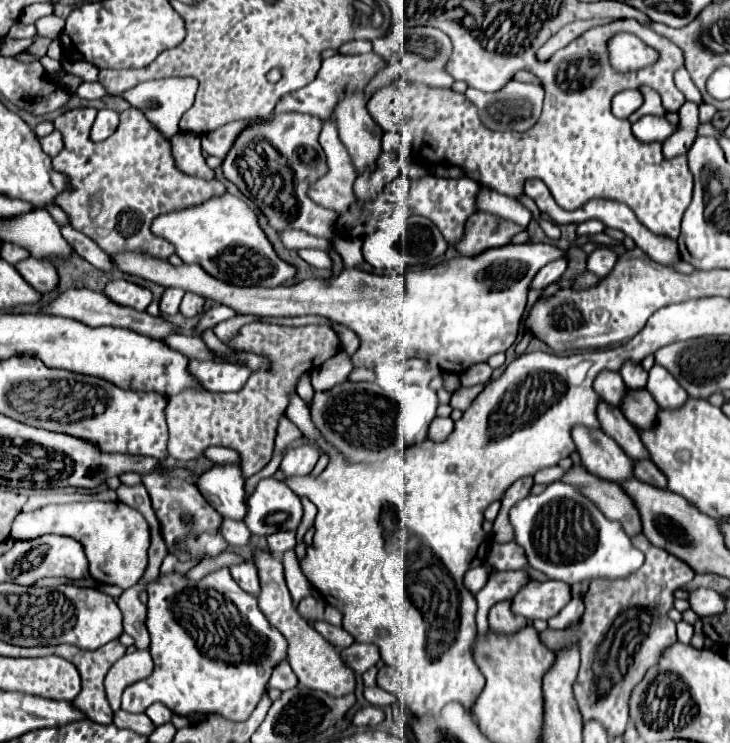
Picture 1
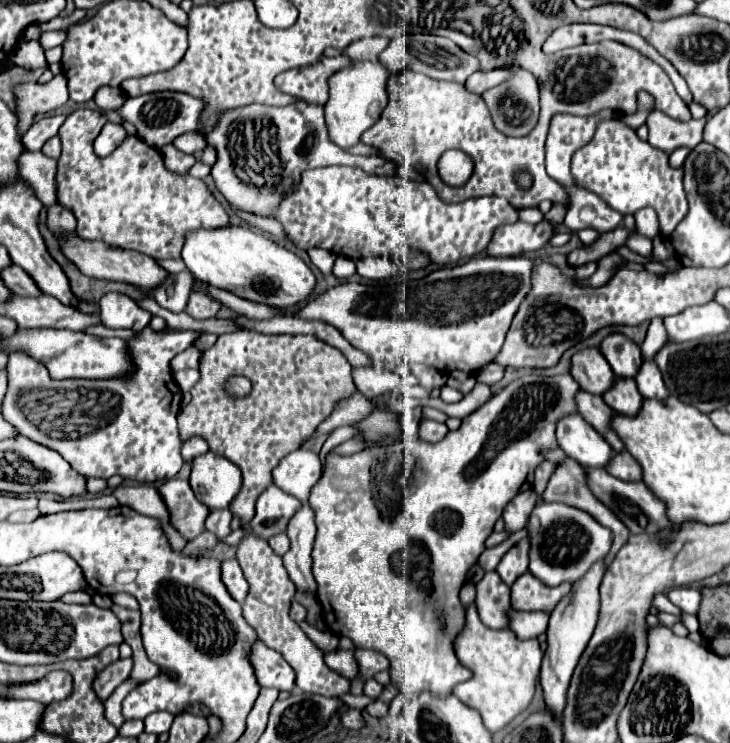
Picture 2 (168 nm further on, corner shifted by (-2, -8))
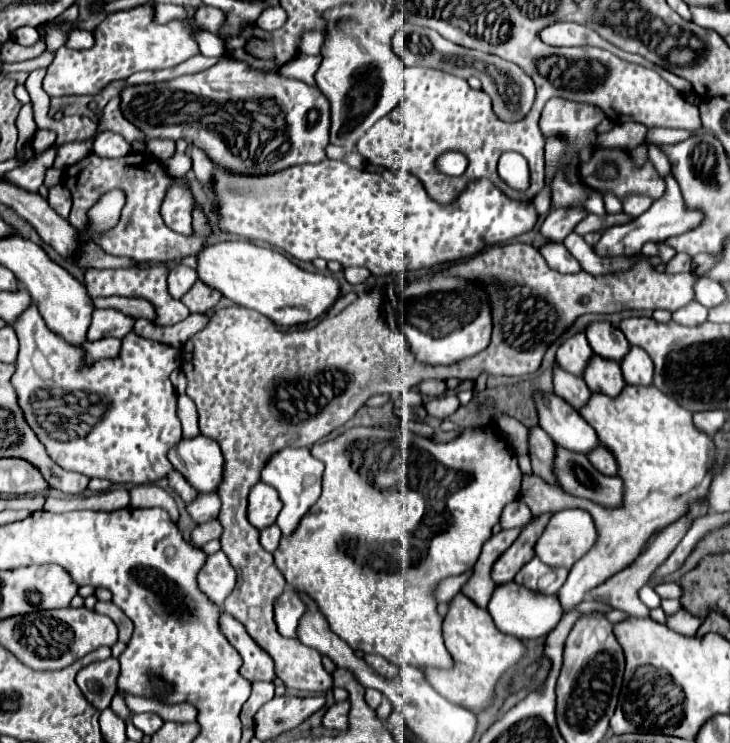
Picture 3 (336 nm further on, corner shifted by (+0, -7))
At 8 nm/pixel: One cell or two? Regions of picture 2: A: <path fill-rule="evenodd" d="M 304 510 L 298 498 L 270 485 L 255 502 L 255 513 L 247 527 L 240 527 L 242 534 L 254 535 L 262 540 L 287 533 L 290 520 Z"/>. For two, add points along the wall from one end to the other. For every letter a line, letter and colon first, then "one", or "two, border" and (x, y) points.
A: one

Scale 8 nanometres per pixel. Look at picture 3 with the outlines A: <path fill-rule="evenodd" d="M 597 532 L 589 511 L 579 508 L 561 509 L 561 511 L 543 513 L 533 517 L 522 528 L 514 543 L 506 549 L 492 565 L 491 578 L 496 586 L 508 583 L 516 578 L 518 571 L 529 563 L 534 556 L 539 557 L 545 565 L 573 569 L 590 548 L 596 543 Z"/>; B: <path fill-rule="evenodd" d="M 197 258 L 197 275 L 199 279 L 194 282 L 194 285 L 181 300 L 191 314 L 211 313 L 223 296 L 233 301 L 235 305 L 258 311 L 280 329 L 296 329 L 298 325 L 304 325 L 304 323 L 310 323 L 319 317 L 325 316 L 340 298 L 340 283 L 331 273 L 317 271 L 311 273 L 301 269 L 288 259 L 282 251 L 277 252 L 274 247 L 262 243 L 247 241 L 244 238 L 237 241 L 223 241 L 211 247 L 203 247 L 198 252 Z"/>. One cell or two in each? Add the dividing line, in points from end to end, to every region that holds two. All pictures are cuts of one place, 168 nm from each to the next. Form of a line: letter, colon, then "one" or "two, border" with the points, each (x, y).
A: two, border (553, 512), (535, 543), (535, 555)
B: two, border (199, 279), (215, 288), (222, 295)

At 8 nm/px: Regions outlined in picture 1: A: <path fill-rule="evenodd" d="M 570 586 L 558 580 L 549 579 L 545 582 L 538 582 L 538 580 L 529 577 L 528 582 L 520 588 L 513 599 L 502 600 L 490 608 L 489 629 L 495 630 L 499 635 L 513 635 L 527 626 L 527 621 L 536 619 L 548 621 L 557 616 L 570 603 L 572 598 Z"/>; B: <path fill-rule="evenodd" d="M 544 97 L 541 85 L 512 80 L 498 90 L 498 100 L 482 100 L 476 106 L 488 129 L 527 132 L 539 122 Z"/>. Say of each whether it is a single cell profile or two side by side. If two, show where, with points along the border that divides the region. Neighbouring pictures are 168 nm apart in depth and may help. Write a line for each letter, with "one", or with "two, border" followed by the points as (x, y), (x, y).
A: two, border (511, 599), (510, 610), (527, 620)
B: one

